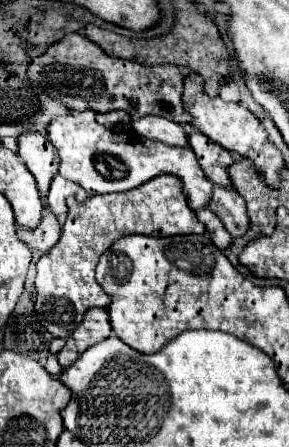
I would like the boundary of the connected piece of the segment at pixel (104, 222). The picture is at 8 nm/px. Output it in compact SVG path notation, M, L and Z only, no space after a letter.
M157 175L131 191L95 195L83 203L69 197L67 207L69 213L61 229L61 239L49 253L39 257L35 279L35 315L53 337L67 337L81 323L89 307L109 307L109 295L95 281L95 265L99 255L107 251L115 239L129 233L171 237L205 231L205 225L201 225L189 209L181 193L181 179L175 175Z

